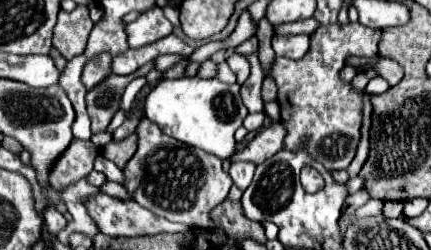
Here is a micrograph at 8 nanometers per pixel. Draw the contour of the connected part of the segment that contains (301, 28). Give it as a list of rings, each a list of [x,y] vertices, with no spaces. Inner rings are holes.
[[[307,18],[307,20],[299,20],[295,24],[279,26],[275,32],[277,34],[313,34],[319,26],[321,26],[321,22],[317,22],[315,18]]]

